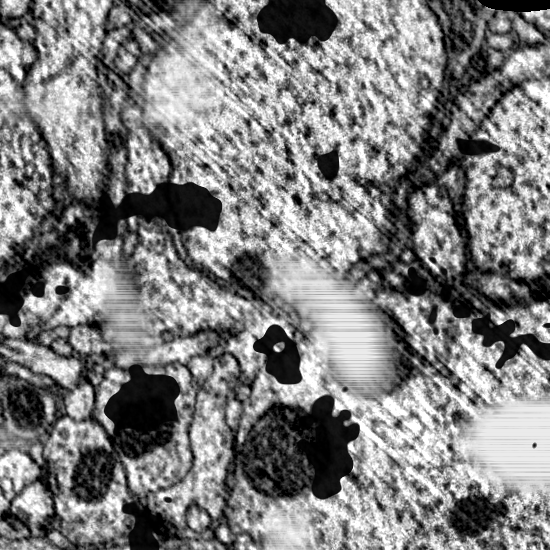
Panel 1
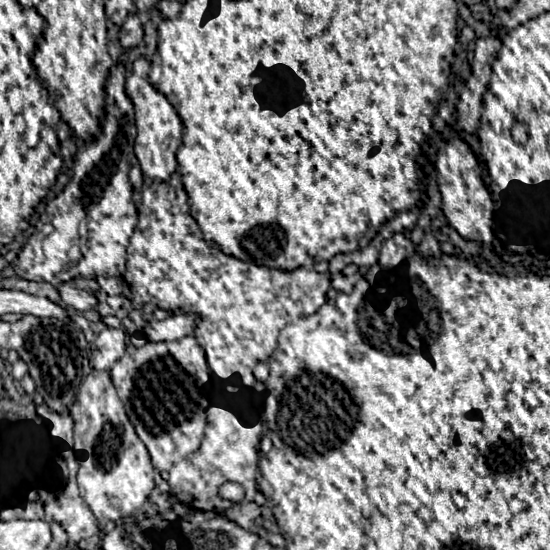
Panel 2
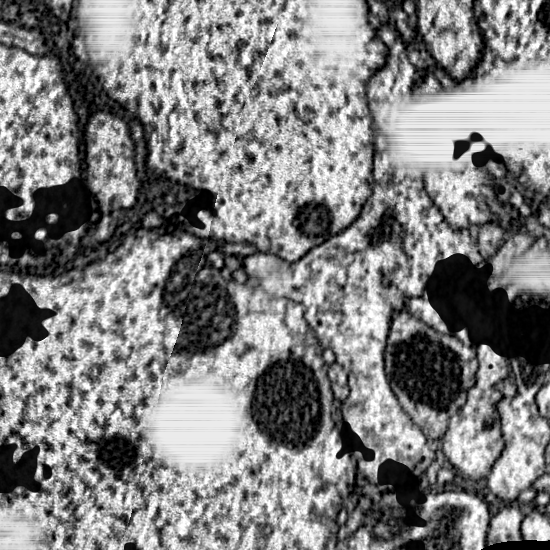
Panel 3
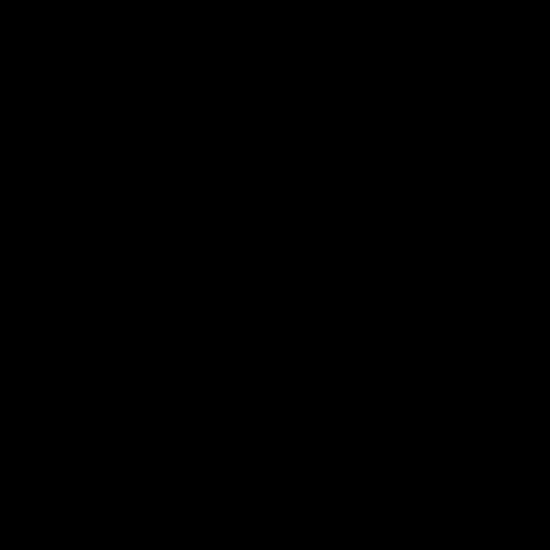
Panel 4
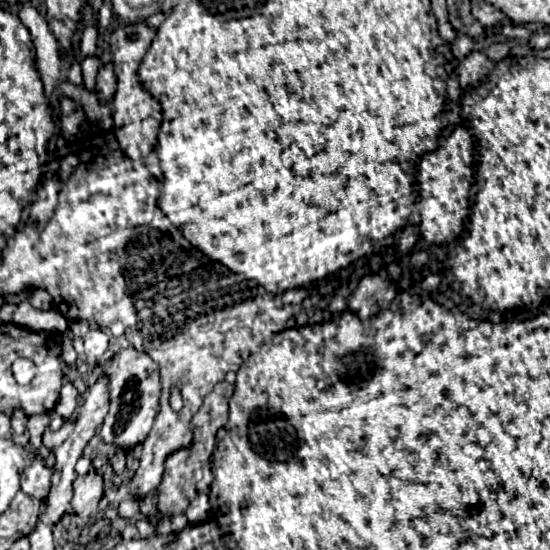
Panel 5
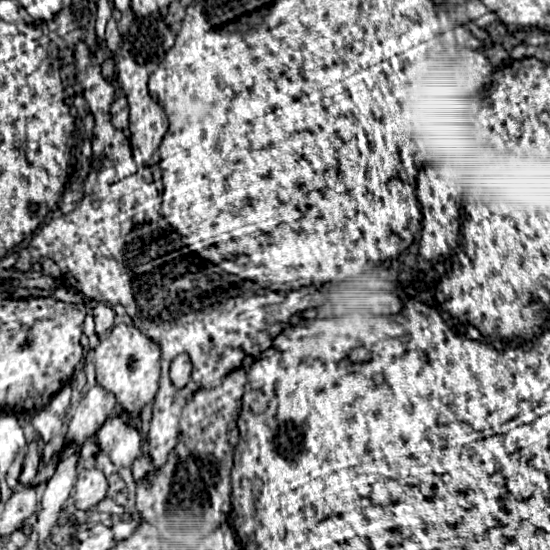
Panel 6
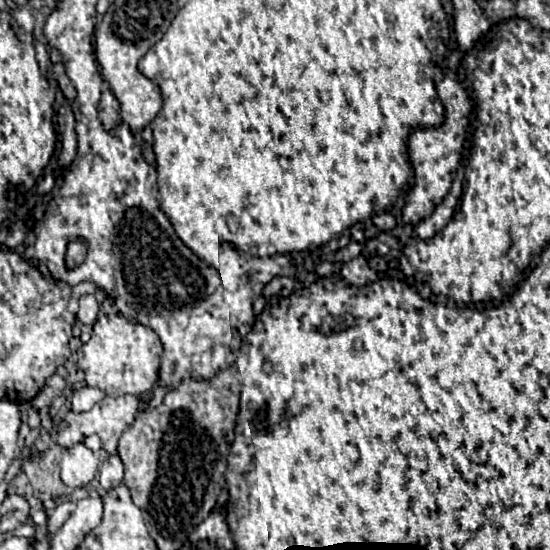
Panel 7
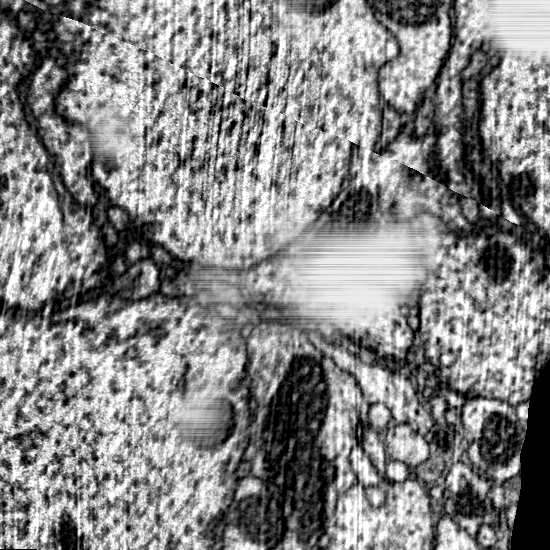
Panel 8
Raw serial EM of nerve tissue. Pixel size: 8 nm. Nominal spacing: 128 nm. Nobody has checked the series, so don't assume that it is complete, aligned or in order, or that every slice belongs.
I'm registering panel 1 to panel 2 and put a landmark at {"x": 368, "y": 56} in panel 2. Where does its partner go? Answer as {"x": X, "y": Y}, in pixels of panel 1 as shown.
{"x": 359, "y": 90}

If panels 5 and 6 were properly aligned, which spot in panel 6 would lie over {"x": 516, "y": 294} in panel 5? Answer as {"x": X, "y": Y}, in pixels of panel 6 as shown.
{"x": 513, "y": 310}

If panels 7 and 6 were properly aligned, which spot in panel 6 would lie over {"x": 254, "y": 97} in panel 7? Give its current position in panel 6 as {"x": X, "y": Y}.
{"x": 275, "y": 149}

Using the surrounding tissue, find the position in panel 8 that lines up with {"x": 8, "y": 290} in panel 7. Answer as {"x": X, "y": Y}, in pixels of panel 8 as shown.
{"x": 495, "y": 281}

